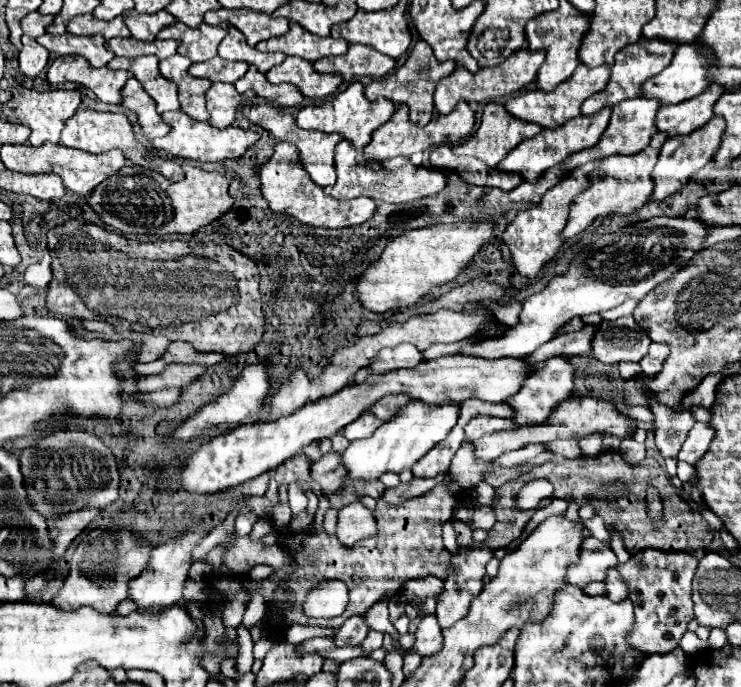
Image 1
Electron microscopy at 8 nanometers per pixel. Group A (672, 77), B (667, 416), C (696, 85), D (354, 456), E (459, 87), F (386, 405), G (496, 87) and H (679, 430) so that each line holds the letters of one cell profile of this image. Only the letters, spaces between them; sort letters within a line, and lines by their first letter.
A C
B H
D
E G
F

